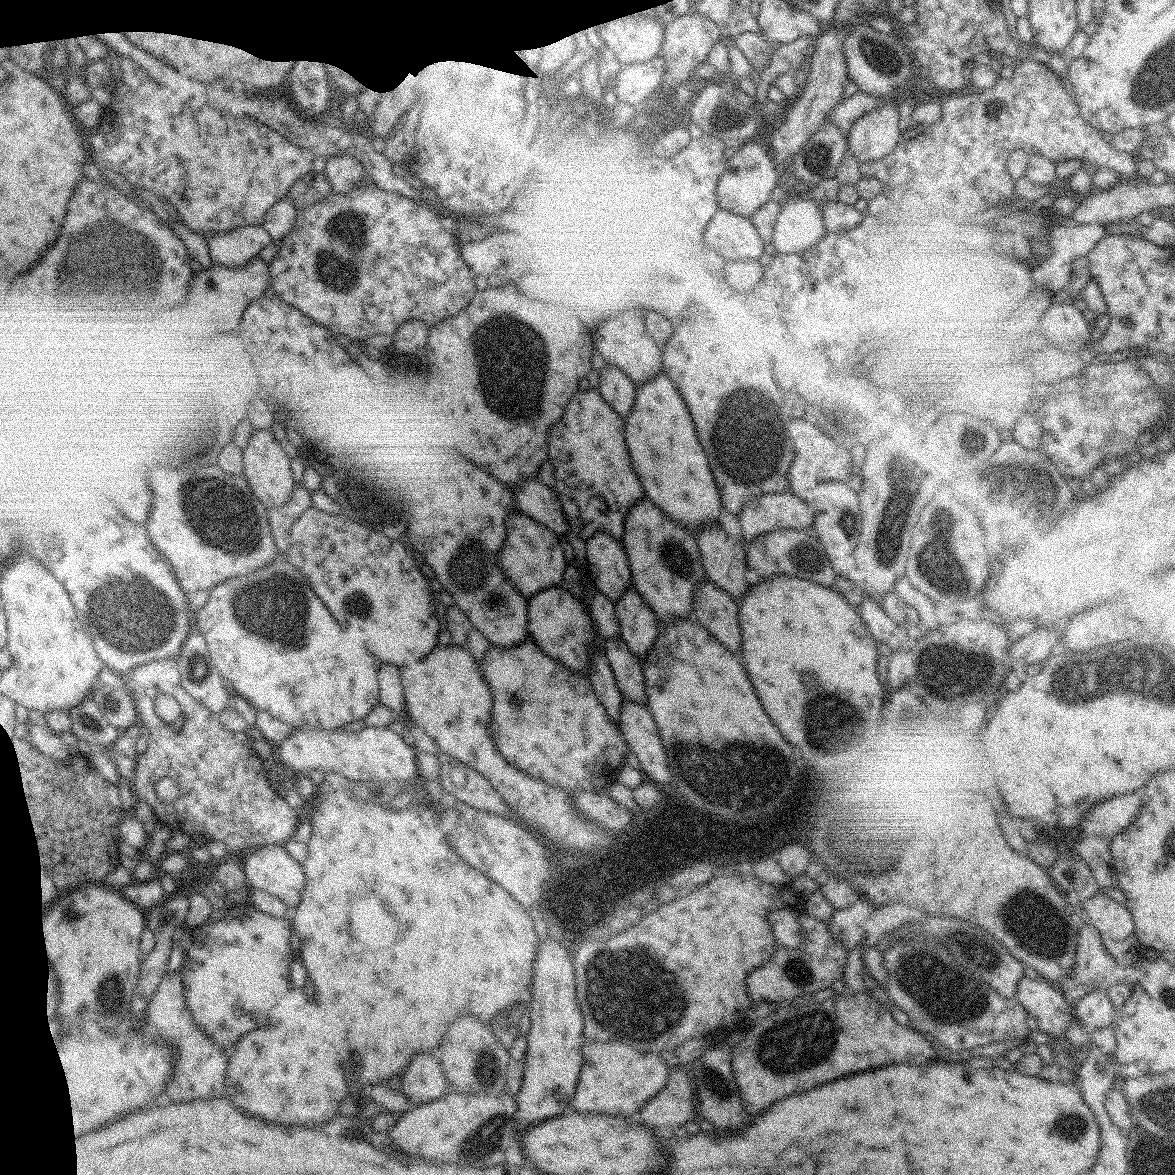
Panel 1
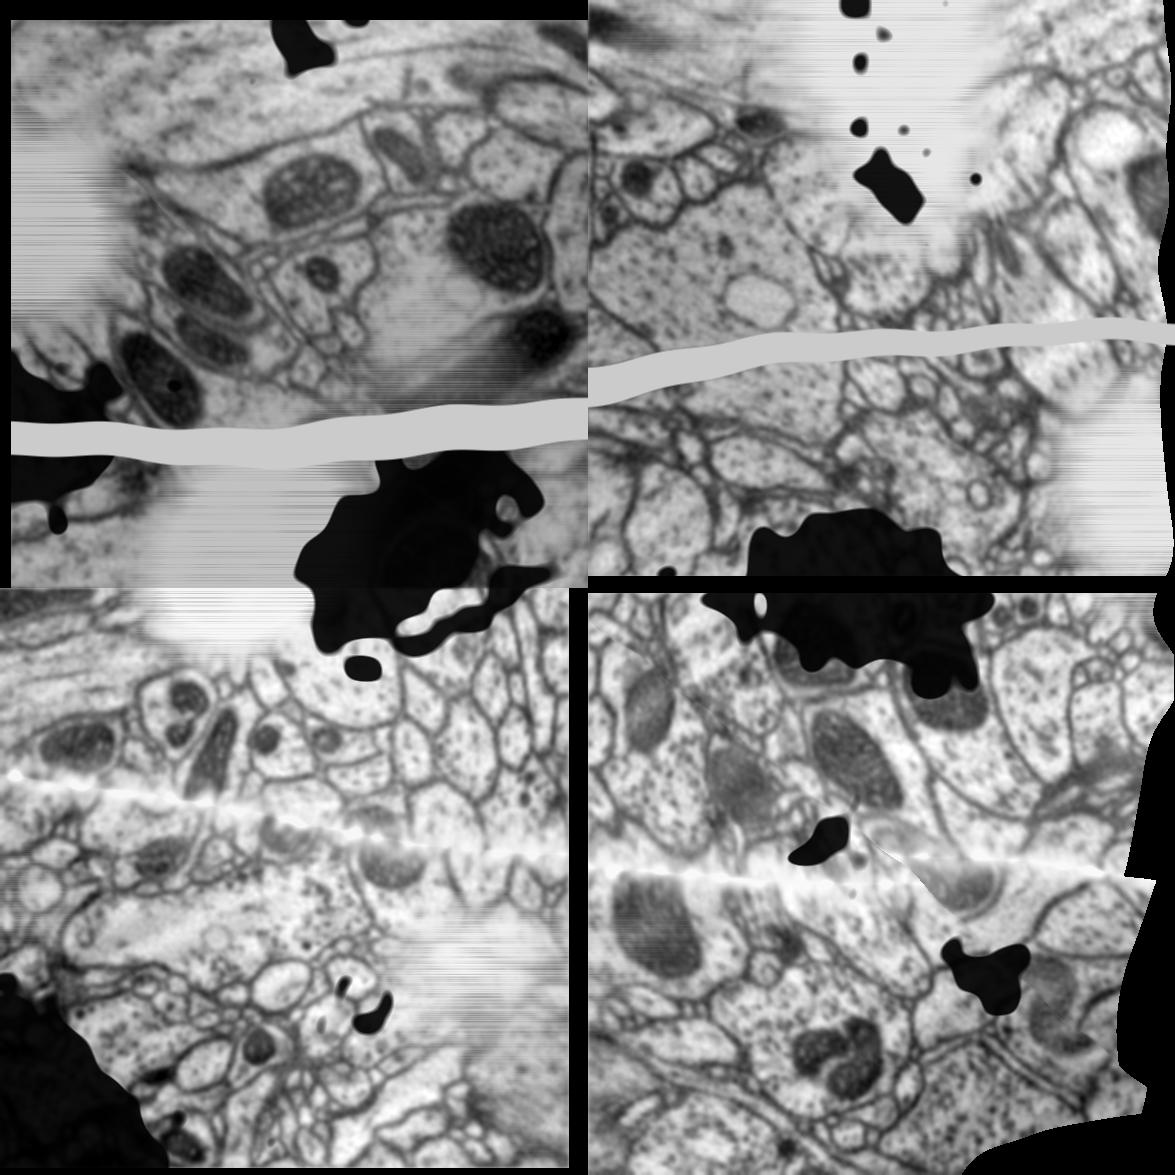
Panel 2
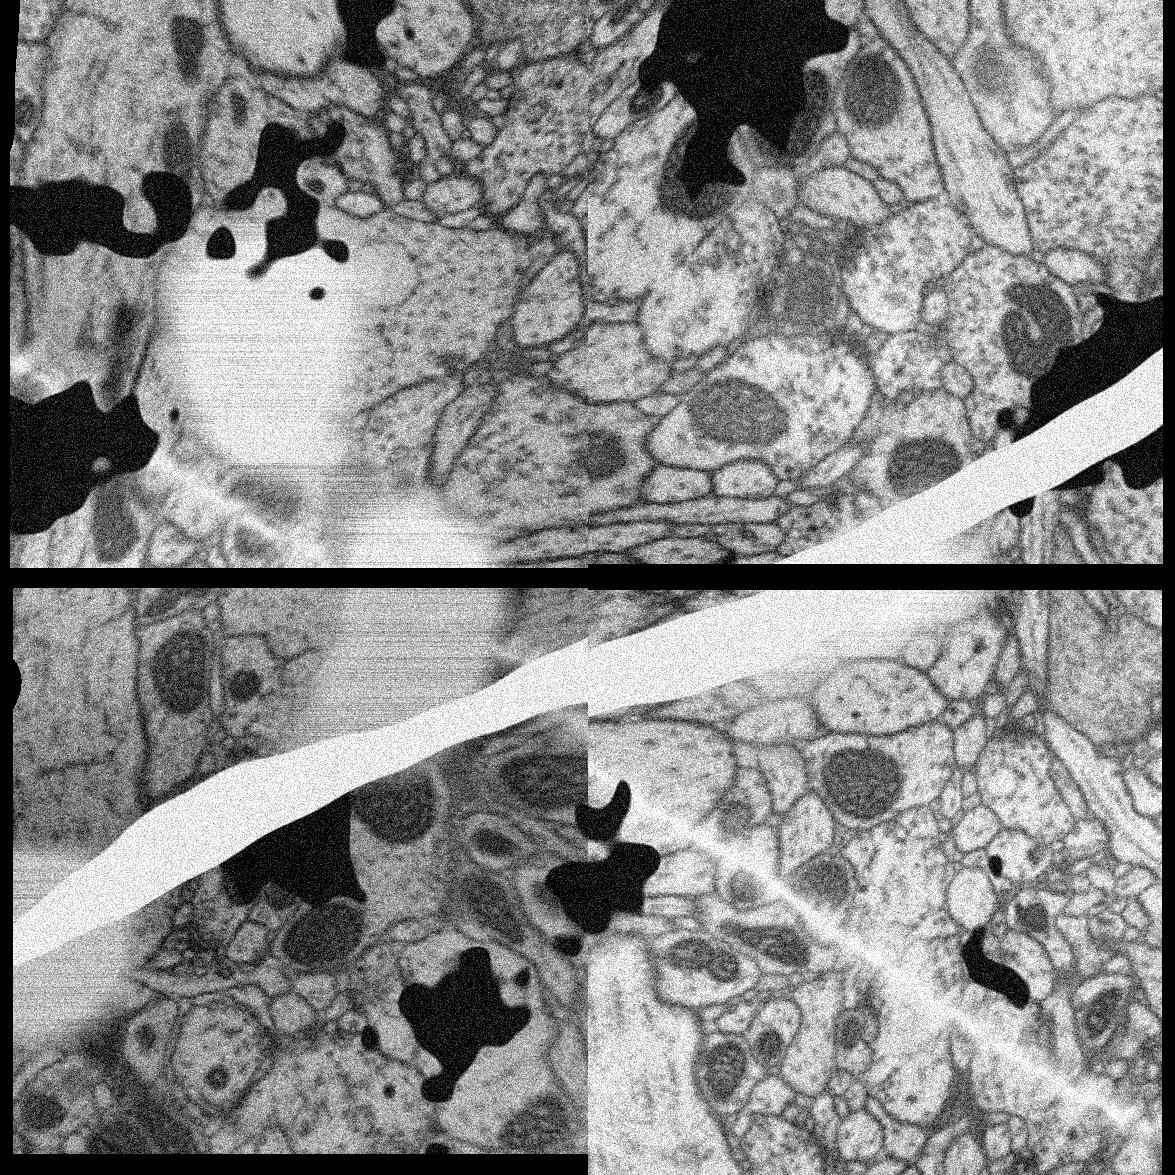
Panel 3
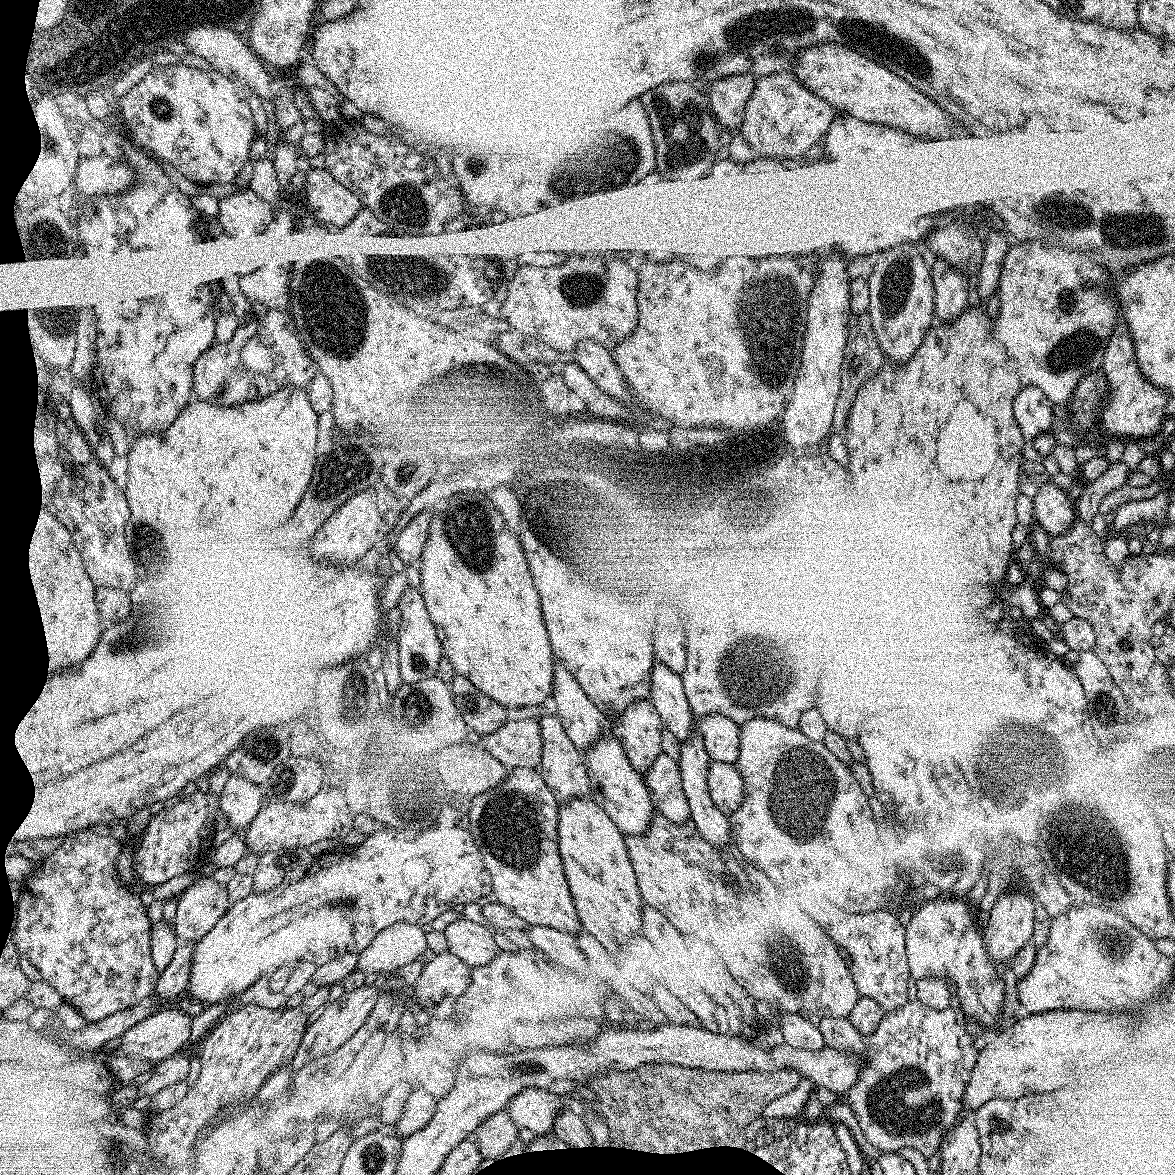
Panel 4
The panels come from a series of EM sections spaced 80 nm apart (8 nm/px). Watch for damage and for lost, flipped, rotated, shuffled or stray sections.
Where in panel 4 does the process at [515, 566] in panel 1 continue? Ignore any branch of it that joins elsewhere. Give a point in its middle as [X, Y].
[726, 789]

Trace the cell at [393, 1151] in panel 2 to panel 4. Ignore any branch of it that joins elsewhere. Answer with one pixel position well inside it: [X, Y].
[496, 1137]

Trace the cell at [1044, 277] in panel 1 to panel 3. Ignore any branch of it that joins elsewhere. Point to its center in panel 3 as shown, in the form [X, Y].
[932, 1161]

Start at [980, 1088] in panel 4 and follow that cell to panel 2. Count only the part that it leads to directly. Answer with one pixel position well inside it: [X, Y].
[964, 996]

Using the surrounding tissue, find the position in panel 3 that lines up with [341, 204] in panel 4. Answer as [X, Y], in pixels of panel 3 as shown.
[252, 932]

